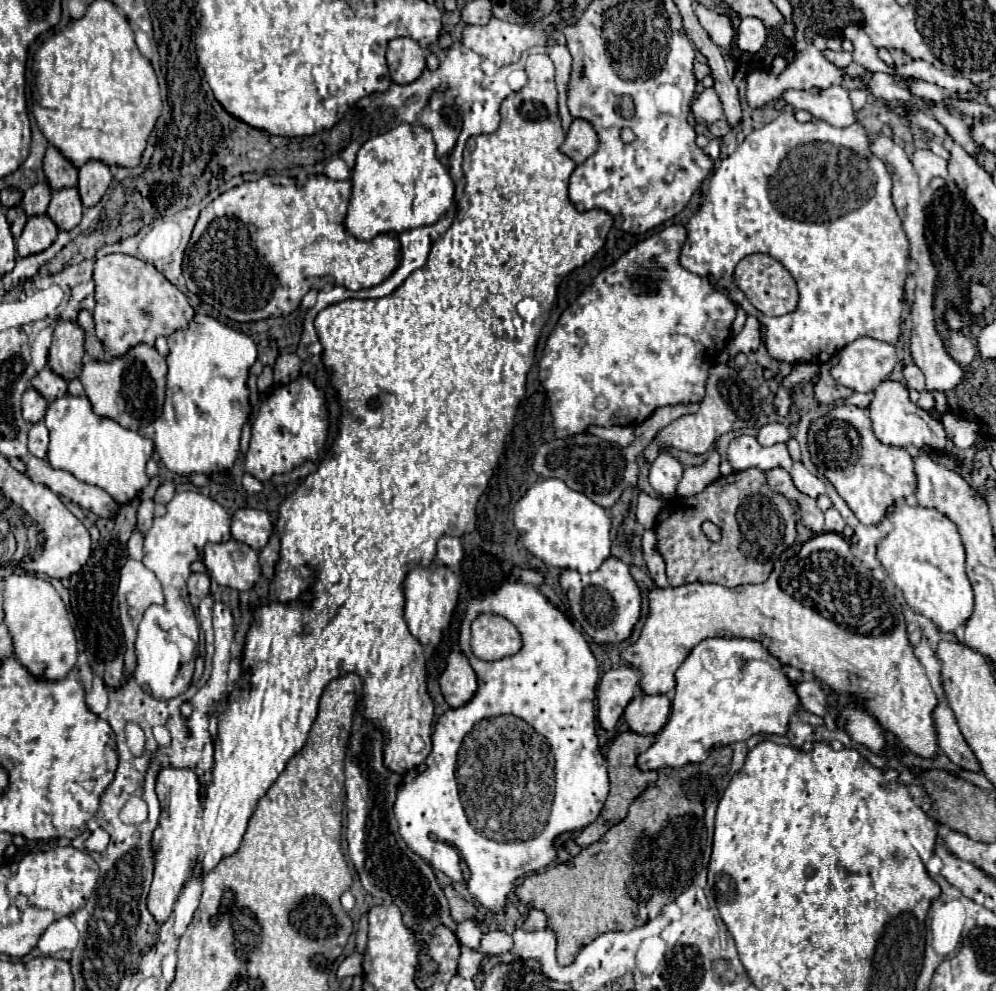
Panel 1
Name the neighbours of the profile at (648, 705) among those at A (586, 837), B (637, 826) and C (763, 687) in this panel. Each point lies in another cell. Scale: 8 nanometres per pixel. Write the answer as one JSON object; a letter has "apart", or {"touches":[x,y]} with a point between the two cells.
{"A":{"touches":[641,734]},"B":"apart","C":{"touches":[667,716]}}

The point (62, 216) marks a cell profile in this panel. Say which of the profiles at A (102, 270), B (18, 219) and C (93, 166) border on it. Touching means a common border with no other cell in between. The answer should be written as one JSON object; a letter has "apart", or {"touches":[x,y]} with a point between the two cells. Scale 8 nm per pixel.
{"A":"apart","B":"apart","C":{"touches":[80,197]}}

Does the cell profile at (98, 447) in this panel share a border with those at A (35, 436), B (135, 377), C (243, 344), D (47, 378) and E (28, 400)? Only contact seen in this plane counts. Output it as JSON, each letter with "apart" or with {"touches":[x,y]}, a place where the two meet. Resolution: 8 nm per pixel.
{"A":{"touches":[48,437]},"B":{"touches":[109,417]},"C":{"touches":[153,443]},"D":{"touches":[58,397]},"E":{"touches":[45,410]}}

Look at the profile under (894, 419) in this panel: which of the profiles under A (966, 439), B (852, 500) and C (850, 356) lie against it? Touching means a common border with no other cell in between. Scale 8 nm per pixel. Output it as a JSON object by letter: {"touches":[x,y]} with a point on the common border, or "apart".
{"A":{"touches":[943,427]},"B":{"touches":[877,437]},"C":{"touches":[879,383]}}

